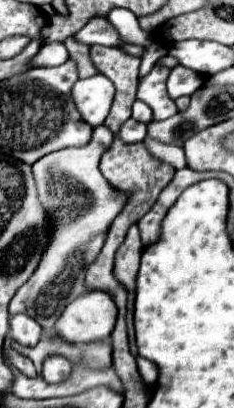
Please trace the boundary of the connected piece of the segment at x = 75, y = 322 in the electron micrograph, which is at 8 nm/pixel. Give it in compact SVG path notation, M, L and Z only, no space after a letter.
M87 291L63 309L55 333L69 343L93 343L111 335L115 319L113 297L107 291Z

